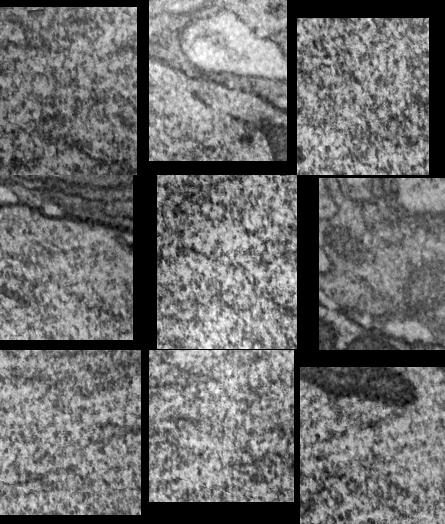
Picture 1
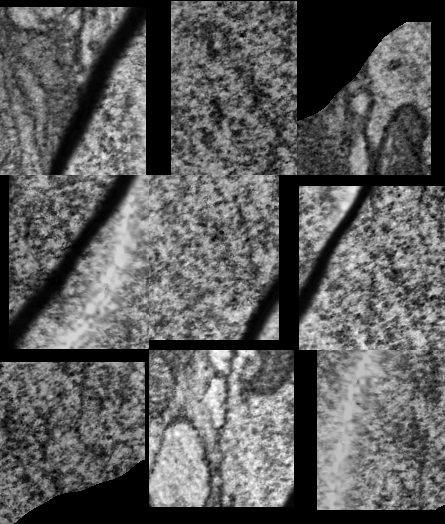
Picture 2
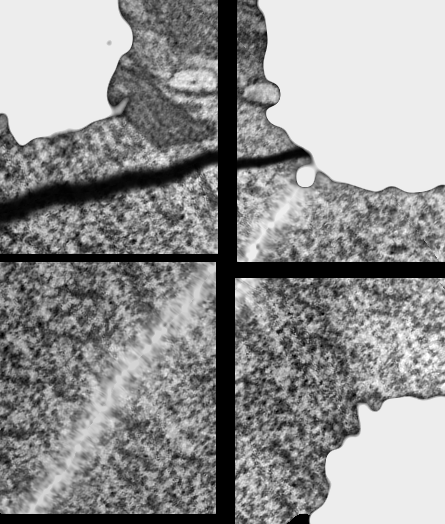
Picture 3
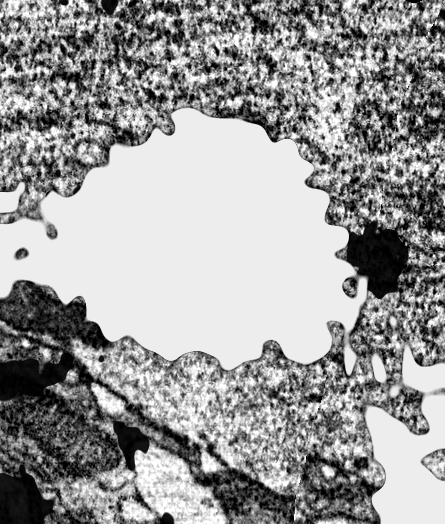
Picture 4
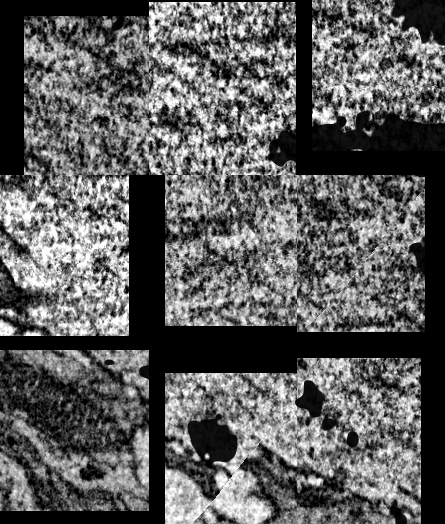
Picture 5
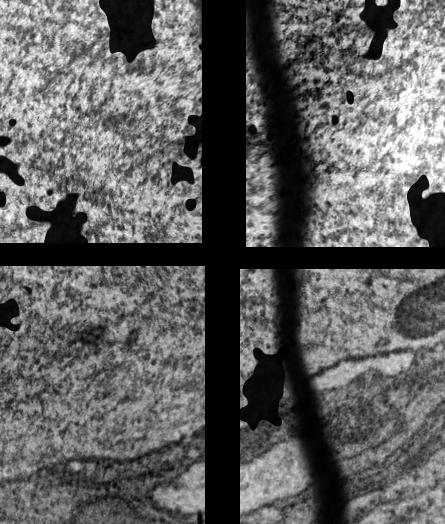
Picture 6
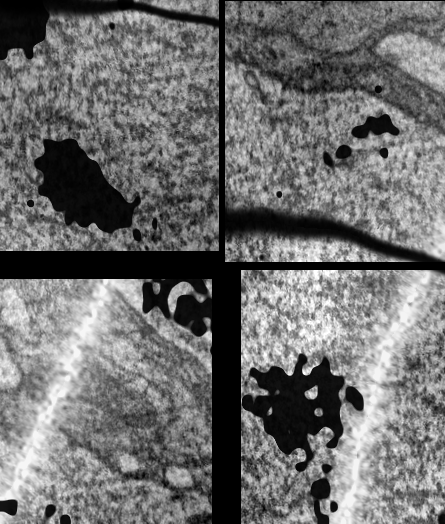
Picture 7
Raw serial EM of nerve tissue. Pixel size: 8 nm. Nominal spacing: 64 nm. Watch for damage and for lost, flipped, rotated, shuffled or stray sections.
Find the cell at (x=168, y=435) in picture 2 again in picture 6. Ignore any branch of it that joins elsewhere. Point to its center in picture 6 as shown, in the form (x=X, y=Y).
(x=285, y=471)

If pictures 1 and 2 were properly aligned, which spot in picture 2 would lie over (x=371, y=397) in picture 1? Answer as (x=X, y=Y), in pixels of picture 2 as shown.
(x=412, y=164)

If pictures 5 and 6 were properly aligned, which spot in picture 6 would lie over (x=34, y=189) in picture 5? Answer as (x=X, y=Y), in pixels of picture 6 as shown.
(x=365, y=205)

